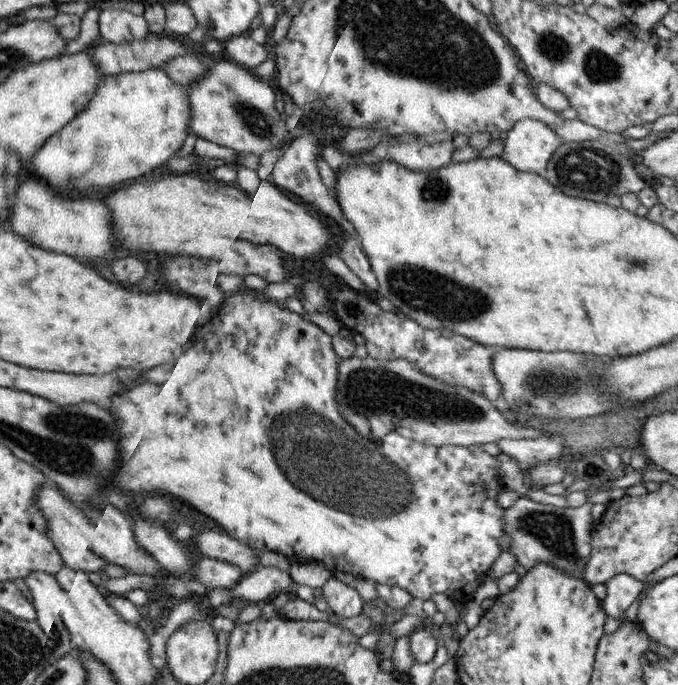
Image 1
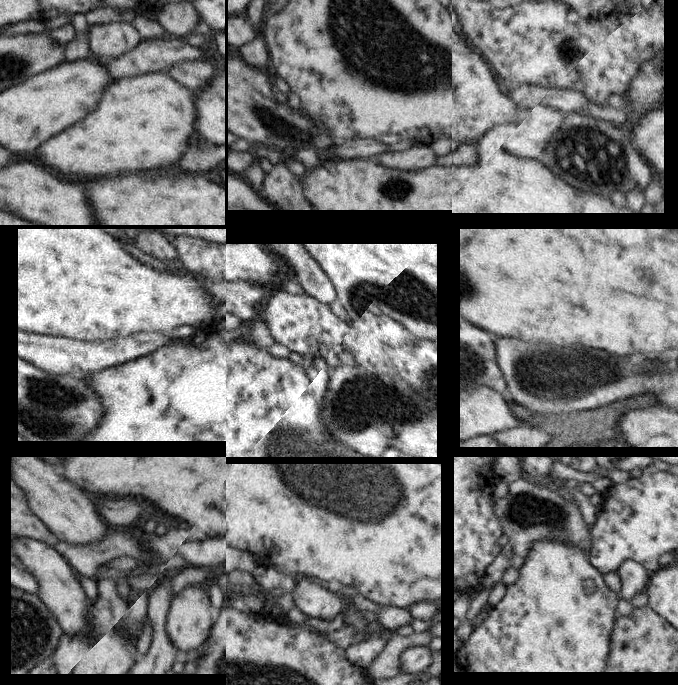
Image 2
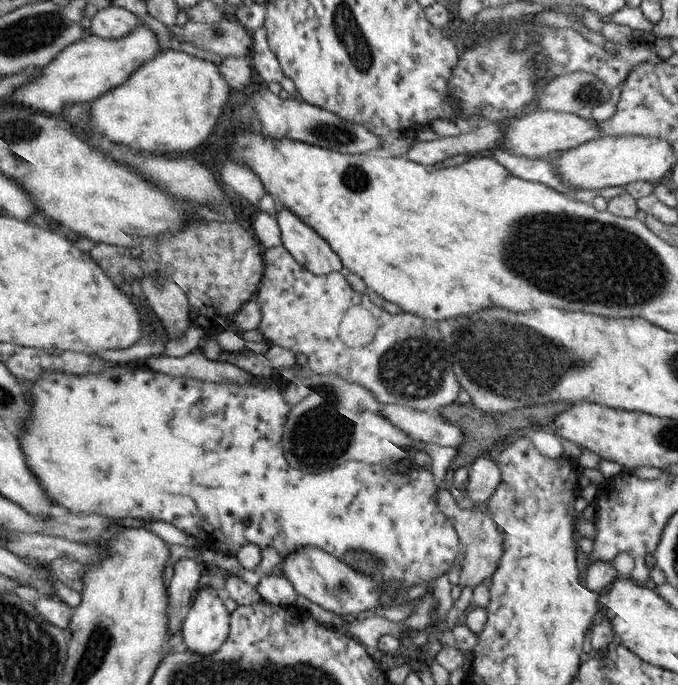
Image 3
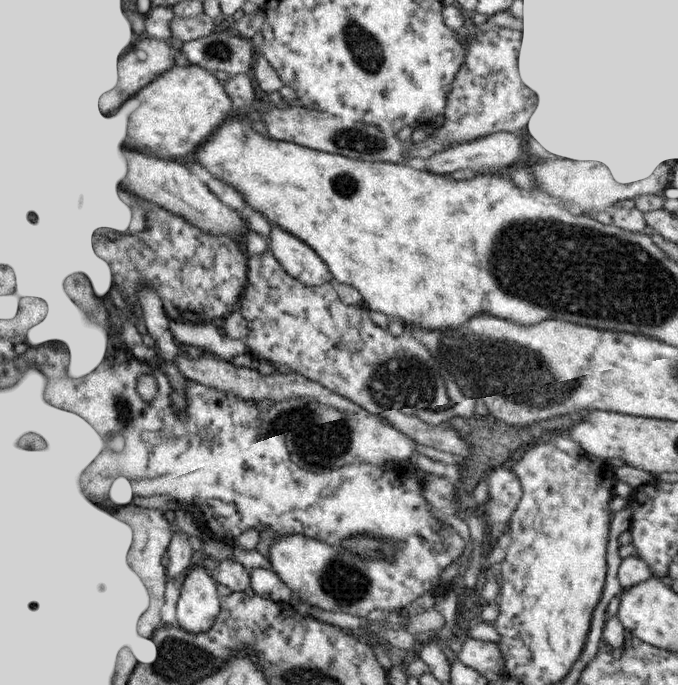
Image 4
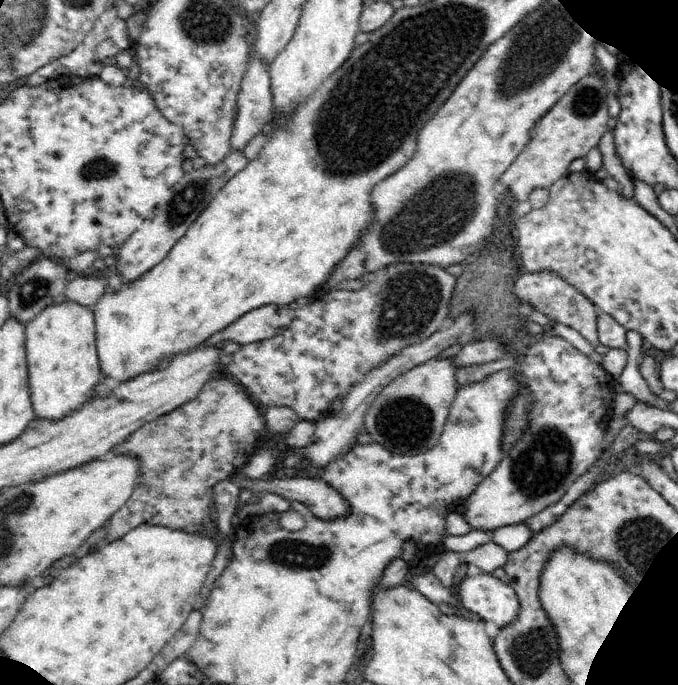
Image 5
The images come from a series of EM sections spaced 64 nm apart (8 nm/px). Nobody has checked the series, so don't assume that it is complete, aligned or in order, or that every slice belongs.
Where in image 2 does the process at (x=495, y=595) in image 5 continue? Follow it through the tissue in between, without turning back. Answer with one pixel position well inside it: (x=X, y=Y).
(x=189, y=619)

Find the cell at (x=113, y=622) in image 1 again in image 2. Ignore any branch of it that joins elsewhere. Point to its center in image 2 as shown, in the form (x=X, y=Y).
(x=59, y=590)

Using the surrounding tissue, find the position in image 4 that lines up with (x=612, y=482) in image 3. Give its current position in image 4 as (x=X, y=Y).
(x=638, y=490)

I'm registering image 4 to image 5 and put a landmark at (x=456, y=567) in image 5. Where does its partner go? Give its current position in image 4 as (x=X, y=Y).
(x=211, y=550)

